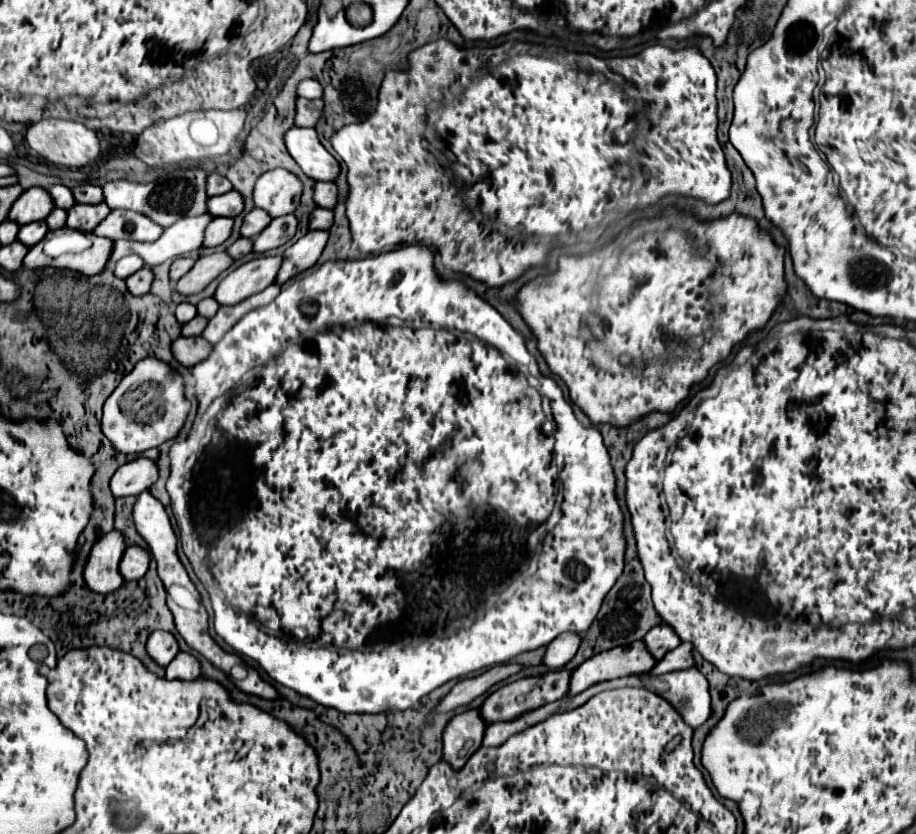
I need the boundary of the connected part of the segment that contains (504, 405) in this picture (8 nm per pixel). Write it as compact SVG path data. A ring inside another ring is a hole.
M409 245L409 247L401 247L401 249L395 249L395 251L389 251L389 253L383 253L383 255L375 255L375 257L365 257L365 259L347 259L347 261L327 261L327 263L323 263L323 265L321 265L321 267L317 267L317 269L315 269L315 267L313 267L313 269L311 269L311 271L307 271L307 273L303 273L303 275L299 275L299 277L295 277L295 281L293 281L293 283L291 283L291 285L289 285L289 287L287 287L287 289L283 289L283 291L281 291L281 293L279 293L279 297L277 297L277 299L275 299L275 301L273 301L273 303L269 303L269 305L267 305L267 307L259 307L259 309L255 309L255 311L251 311L251 313L247 313L247 315L245 315L245 317L243 317L243 319L241 319L241 321L239 321L239 323L237 323L237 325L235 325L235 327L233 327L233 329L231 329L231 331L229 331L229 333L227 333L227 335L225 335L225 337L223 337L223 339L221 339L221 341L219 341L219 343L217 343L217 345L215 345L215 347L213 347L213 351L211 351L211 355L209 355L209 357L207 357L207 359L205 359L205 361L201 361L201 363L197 363L197 365L195 365L195 367L193 367L193 377L195 377L195 381L196 381L196 386L195 386L195 398L196 398L196 399L197 399L197 402L198 402L198 409L197 409L197 414L196 414L196 418L195 418L195 422L194 422L194 424L193 424L193 427L192 427L192 430L191 430L191 432L190 432L190 434L189 434L189 436L188 436L188 438L187 438L187 439L185 439L185 440L184 440L184 441L176 441L176 442L175 442L175 443L174 443L174 444L173 444L173 446L172 446L172 447L171 447L171 449L170 449L170 451L169 451L169 457L170 457L170 463L171 463L171 473L170 473L170 476L169 476L169 479L168 479L168 481L167 481L167 484L166 484L166 489L167 489L167 491L168 491L168 493L169 493L169 496L170 496L170 499L171 499L171 507L172 507L172 511L173 511L173 515L175 515L175 519L177 519L177 525L179 525L179 531L181 531L181 533L179 533L179 537L181 537L181 543L183 543L183 549L185 549L185 553L187 553L187 557L189 557L189 561L191 561L191 563L190 563L190 564L191 564L191 566L192 566L192 568L193 568L193 570L194 570L194 572L195 572L195 574L196 574L196 575L197 575L197 577L198 577L198 578L199 578L199 580L200 580L200 581L201 581L201 582L202 582L202 583L203 583L203 584L204 584L204 586L205 586L205 588L206 588L206 589L207 589L207 591L208 591L208 593L209 593L209 595L210 595L210 599L211 599L211 603L213 603L213 611L215 611L215 631L217 631L217 635L219 635L219 637L223 637L223 639L225 639L225 643L229 643L229 645L231 645L231 647L233 647L233 649L235 649L235 651L239 651L239 653L243 653L243 655L247 655L247 657L251 657L251 659L255 659L255 661L257 661L257 663L259 663L259 665L261 665L261 667L263 667L263 669L265 669L265 671L267 671L267 673L269 673L269 677L273 677L273 679L275 679L275 681L277 681L277 683L281 683L281 685L285 685L285 687L289 687L289 689L293 689L293 691L297 691L297 693L301 693L301 695L307 695L307 697L311 697L311 699L313 699L313 701L317 701L317 703L321 703L321 705L325 705L325 707L335 707L335 709L339 709L339 711L343 711L343 713L375 713L375 711L385 711L385 709L399 709L399 711L403 711L403 709L409 709L409 707L413 707L413 705L415 705L415 703L417 703L417 701L419 701L419 699L421 699L421 697L425 697L425 695L429 695L429 693L431 693L431 691L433 691L433 689L437 689L437 687L439 687L439 685L443 685L443 683L447 683L447 681L451 681L451 679L459 679L459 677L465 677L465 675L469 675L469 673L473 673L473 671L479 671L479 669L487 669L487 667L495 667L495 665L501 665L501 663L507 663L507 661L511 661L511 659L513 659L513 657L517 657L517 655L519 655L519 653L525 653L525 651L531 651L531 649L537 649L537 647L543 647L543 645L547 645L547 643L551 643L551 641L553 641L553 639L555 639L555 637L557 637L557 635L559 635L559 633L563 633L563 631L573 631L573 633L583 633L583 631L587 631L587 629L589 629L589 625L591 625L591 623L593 623L593 619L595 619L595 617L597 617L597 613L599 613L599 607L601 607L601 603L603 603L603 599L605 599L605 595L607 595L607 591L609 591L609 589L611 589L611 587L613 587L613 585L615 585L615 581L617 581L617 577L619 577L619 575L621 575L621 573L623 573L623 557L625 557L625 547L627 547L627 541L625 541L625 533L623 533L623 513L621 513L621 509L619 509L619 503L617 503L617 497L615 497L615 475L613 475L613 467L611 467L611 463L609 463L609 453L607 453L607 447L605 447L605 445L603 445L603 437L601 437L601 433L599 433L599 431L597 431L597 429L595 429L595 427L583 427L583 425L581 425L581 423L579 423L579 421L577 421L577 419L575 419L575 415L573 415L573 409L571 409L571 405L569 405L569 403L567 403L567 401L565 401L565 399L563 399L563 391L561 391L561 389L559 389L559 387L557 387L557 383L555 383L555 381L553 381L553 379L552 379L552 378L551 378L551 377L549 377L549 379L551 379L551 389L555 389L555 399L553 399L553 401L555 401L555 403L559 403L559 419L563 419L563 427L561 427L561 431L557 431L557 425L555 425L555 422L554 422L554 421L553 421L553 416L552 416L552 415L551 415L551 401L543 401L543 397L541 397L541 391L539 391L539 387L541 387L541 383L539 383L539 379L537 379L537 373L541 373L541 372L540 372L540 371L539 371L539 367L538 367L538 363L535 363L535 359L533 359L533 357L531 357L531 355L529 355L529 351L527 351L527 349L525 349L525 341L523 341L523 337L521 337L521 335L519 335L519 333L517 333L517 331L515 331L515 329L513 329L513 327L511 327L511 325L509 325L509 323L507 323L507 321L505 321L505 319L503 319L503 317L501 317L501 315L499 315L499 313L497 313L497 311L495 311L495 309L493 309L493 307L491 307L491 305L489 305L489 303L487 303L487 301L483 301L483 299L481 299L481 297L479 297L479 295L477 295L477 293L475 293L475 291L471 291L471 289L467 289L467 285L465 285L465 283L463 283L463 281L457 281L457 279L451 279L451 281L447 281L447 279L441 279L441 277L439 277L439 275L437 275L437 271L435 271L435 265L433 265L433 253L431 253L431 251L429 251L429 249L427 249L427 247L423 247L423 245ZM391 319L395 319L395 321L401 321L401 323L403 323L403 327L395 327L395 329L391 329L391 327L389 327L389 325L391 325L391 323L389 323L389 321L391 321ZM257 365L259 365L259 367L261 367L261 371L259 371L259 375L257 375L257 381L255 381L255 383L253 383L253 385L249 385L249 387L251 387L251 389L249 389L249 387L247 387L247 385L243 385L243 387L241 387L241 389L239 389L239 403L231 403L231 405L229 405L229 407L225 407L225 406L226 406L226 401L227 401L227 399L228 399L228 396L227 396L227 397L226 397L226 395L223 395L223 393L227 393L227 391L229 391L229 389L231 389L231 387L233 387L233 381L239 381L239 382L238 382L238 383L245 383L245 374L244 374L244 375L243 375L243 373L247 373L247 371L251 371L251 369L253 369L253 367L257 367ZM517 365L531 365L531 371L525 371L525 373L521 373L521 371L519 371L519 369L517 369ZM216 416L217 416L217 423L215 423L215 425L213 425L213 427L211 427L211 443L205 443L205 445L203 445L203 449L202 449L202 446L201 446L201 444L200 444L200 443L201 443L201 440L200 440L200 441L199 441L199 439L197 439L197 438L196 438L196 437L195 437L195 435L194 435L194 434L193 434L193 435L192 435L192 431L193 431L193 430L198 430L198 433L197 433L197 436L198 436L198 437L199 437L199 438L200 438L200 439L202 439L202 437L203 437L203 436L204 436L204 434L205 434L205 431L206 431L206 428L207 428L207 423L208 423L208 421L211 421L211 420L213 420L213 419L214 419L214 418L215 418L215 417L216 417ZM180 480L181 480L181 483L182 483L182 484L183 484L183 482L184 482L184 480L185 480L185 499L181 499L181 497L177 497L177 487L179 487L179 483L180 483ZM559 486L562 486L562 487L565 487L565 499L563 499L563 517L561 517L561 521L559 521L559 523L557 523L557 525L555 525L555 529L553 529L553 531L551 531L551 533L549 533L549 535L547 535L547 537L545 537L545 541L543 541L543 553L541 553L541 557L539 557L539 567L537 567L537 571L535 571L535 575L533 575L533 577L531 577L531 579L529 579L529 580L524 580L524 578L523 578L523 570L522 570L522 567L523 567L523 565L525 565L525 563L527 563L527 559L529 559L529 543L527 543L527 537L529 537L529 533L531 533L531 531L535 531L535 529L537 529L537 527L539 527L539 525L543 525L543 523L545 523L545 521L547 521L547 517L549 517L549 513L551 513L551 512L552 512L552 510L553 510L553 507L554 507L554 504L555 504L555 500L556 500L556 495L557 495L557 492L558 492L558 487L559 487ZM195 497L215 497L215 499L209 499L209 501L207 501L207 499L203 499L203 501L201 501L201 505L199 505L199 511L197 511L197 515L195 515ZM435 609L467 609L467 611L463 611L463 613L465 613L465 617L453 617L453 621L449 621L449 623L445 623L445 619L443 619L443 617L441 617L441 613L435 613Z

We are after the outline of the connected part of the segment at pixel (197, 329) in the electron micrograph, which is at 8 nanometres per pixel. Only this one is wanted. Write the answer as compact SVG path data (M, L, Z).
M197 315L195 319L191 319L189 323L185 323L185 325L183 325L181 335L185 335L185 337L197 337L197 335L201 335L201 333L203 333L203 329L207 327L207 323L209 323L209 319L207 319L207 317Z

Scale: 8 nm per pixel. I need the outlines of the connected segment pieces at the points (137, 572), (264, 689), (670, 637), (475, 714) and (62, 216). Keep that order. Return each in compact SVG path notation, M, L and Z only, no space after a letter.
M133 545L133 547L127 547L127 549L125 549L123 559L121 559L121 565L119 565L119 571L121 571L121 575L125 577L125 581L141 579L141 577L147 573L149 561L151 561L149 551Z
M255 671L249 673L247 679L243 679L243 681L235 681L235 685L239 689L243 689L245 693L253 693L253 695L259 695L263 699L277 699L279 697L279 693L275 691L275 687L271 683L263 681L259 677L259 673L255 673Z
M661 623L661 625L653 627L653 629L645 635L643 641L647 643L647 649L651 651L651 655L653 655L657 661L663 659L663 655L665 655L667 651L675 649L675 647L681 643L681 639L677 637L675 629L669 627L667 623Z
M469 709L455 715L443 731L443 761L461 769L467 759L481 747L485 735L485 721L479 709Z
M55 207L55 211L45 219L49 223L49 229L63 229L67 221L67 211L61 211Z

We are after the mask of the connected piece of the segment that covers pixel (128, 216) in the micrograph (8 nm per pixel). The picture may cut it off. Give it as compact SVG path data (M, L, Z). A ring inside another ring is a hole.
M115 209L107 215L105 221L93 231L99 237L107 237L111 241L129 239L129 241L155 241L161 237L163 227L153 223L145 215L137 215L135 211Z

